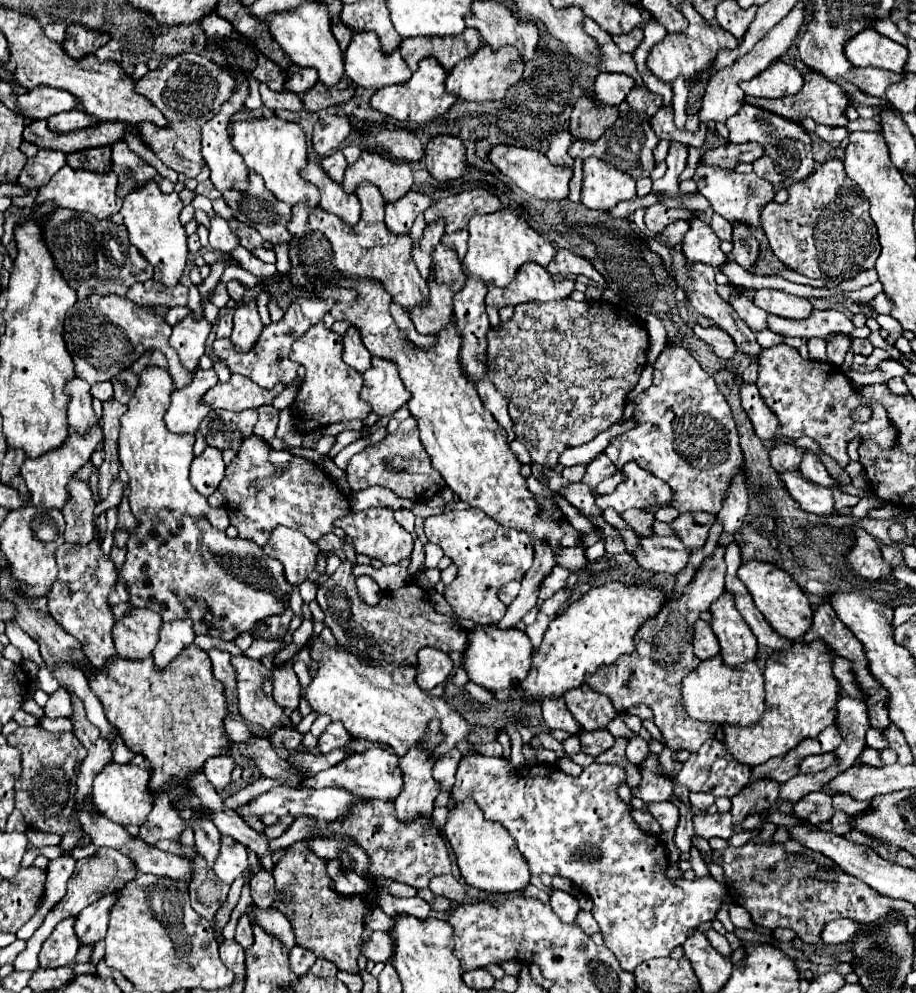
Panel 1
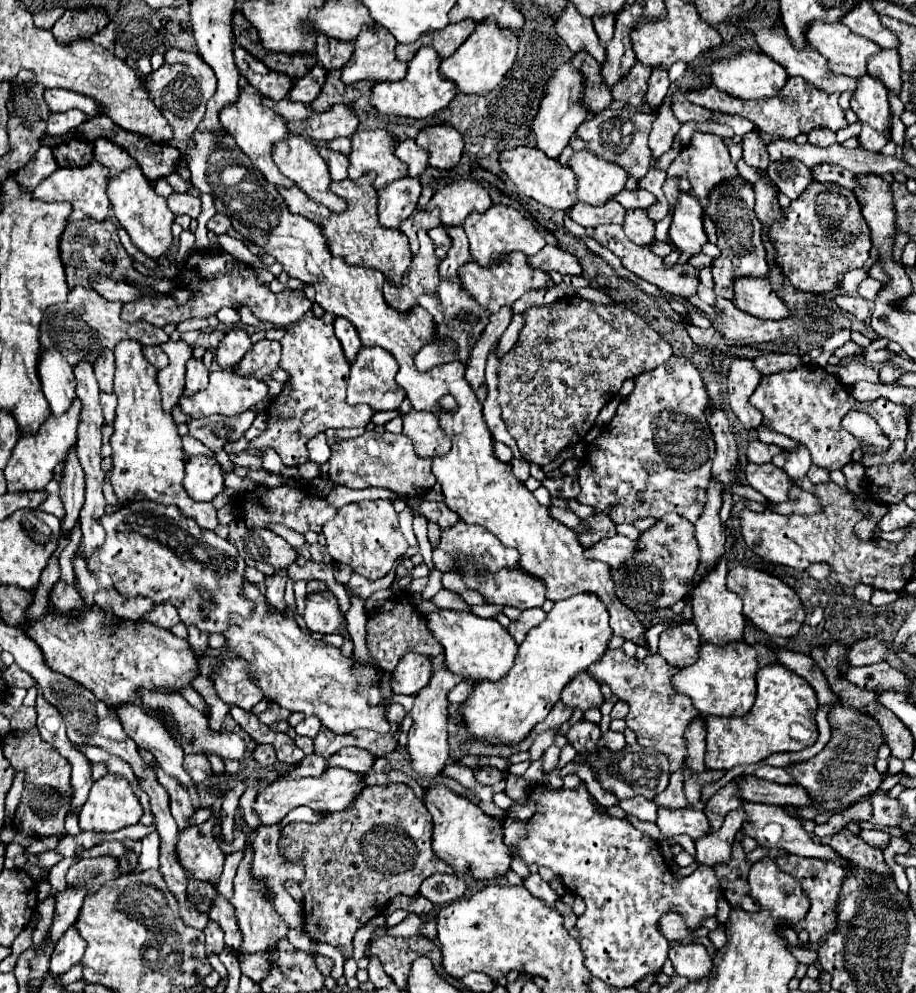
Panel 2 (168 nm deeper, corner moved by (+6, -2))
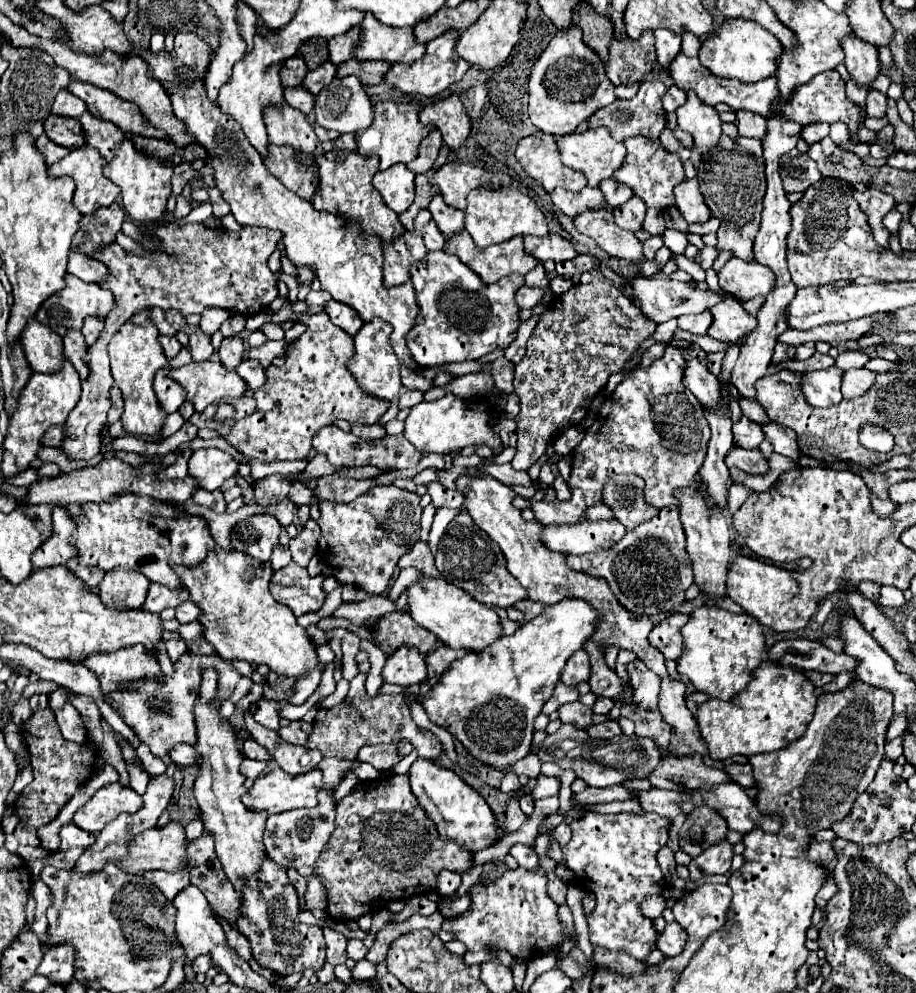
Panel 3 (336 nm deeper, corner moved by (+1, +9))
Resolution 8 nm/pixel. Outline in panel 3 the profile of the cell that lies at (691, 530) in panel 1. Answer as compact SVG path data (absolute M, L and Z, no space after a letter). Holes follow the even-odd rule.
M677 506L661 508L655 518L627 532L613 548L595 554L567 556L567 562L573 570L605 578L617 600L633 614L655 616L671 612L685 600L685 592L693 584L691 558L685 548L685 532Z

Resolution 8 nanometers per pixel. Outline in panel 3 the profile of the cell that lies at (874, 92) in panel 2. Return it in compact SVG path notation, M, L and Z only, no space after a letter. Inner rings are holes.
M849 36L847 40L843 40L843 52L845 66L851 78L857 82L859 88L871 92L871 82L881 74L877 48L871 48L871 44L863 44L863 40L859 40L857 36Z

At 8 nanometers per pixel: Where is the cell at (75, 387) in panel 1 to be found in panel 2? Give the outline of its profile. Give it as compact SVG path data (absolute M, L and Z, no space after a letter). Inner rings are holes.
M42 349L38 359L38 377L52 413L62 415L68 411L72 399L76 397L76 383L70 363L58 355L58 351Z

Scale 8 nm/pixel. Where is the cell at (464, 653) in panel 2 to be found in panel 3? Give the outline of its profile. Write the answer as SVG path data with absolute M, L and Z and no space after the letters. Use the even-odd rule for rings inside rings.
M423 576L419 582L411 584L407 588L409 592L409 612L417 624L431 630L445 646L453 650L467 650L467 652L483 652L489 644L501 638L503 626L499 622L497 612L491 606L479 604L467 592L461 588L455 588L455 584L449 584L445 580L435 580Z

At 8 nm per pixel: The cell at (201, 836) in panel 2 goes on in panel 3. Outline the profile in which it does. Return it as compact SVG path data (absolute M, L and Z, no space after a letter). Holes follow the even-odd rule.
M169 822L165 828L151 828L131 842L129 856L119 864L125 872L139 874L147 870L177 872L189 868L187 834L179 822Z

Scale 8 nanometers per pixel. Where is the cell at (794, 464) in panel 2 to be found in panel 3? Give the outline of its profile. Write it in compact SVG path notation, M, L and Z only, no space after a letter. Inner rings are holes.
M769 422L769 424L763 424L763 432L765 432L767 440L773 444L775 452L779 452L791 460L799 460L801 452L799 452L799 444L797 444L797 434L791 428Z

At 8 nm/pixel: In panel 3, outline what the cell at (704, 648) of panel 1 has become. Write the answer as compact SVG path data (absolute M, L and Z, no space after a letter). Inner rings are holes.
M671 614L661 620L651 632L651 644L659 648L667 660L679 660L683 652L683 636L681 628L689 622L687 614Z

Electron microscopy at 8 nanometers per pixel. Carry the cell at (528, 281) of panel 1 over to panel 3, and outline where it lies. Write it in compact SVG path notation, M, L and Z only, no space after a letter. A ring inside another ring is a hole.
M461 232L461 234L455 234L455 236L445 244L445 252L455 254L463 264L467 264L475 274L479 274L485 284L499 282L499 278L511 276L511 274L521 274L521 276L525 276L529 270L533 270L533 268L539 264L531 254L525 252L525 248L523 248L523 238L521 238L521 236L515 236L515 238L511 238L509 242L495 244L495 246L491 246L491 248L479 248L479 246L475 246L475 242L471 240L471 236L469 236L467 232Z

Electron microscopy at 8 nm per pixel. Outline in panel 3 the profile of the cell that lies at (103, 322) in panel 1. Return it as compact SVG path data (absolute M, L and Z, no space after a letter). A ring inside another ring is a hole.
M71 274L65 276L65 282L67 282L67 286L63 290L59 290L57 294L53 294L51 298L47 298L41 304L41 308L39 308L37 316L35 316L41 324L49 326L59 336L65 336L69 330L81 330L87 316L95 316L95 318L105 320L107 314L115 308L113 294L109 290L105 290L105 288L99 288L99 284L83 282L83 280L79 280L77 276L71 276Z

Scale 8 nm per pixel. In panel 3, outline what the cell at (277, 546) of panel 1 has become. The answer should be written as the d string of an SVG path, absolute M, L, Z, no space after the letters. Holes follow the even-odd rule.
M255 514L237 526L231 532L231 542L235 550L247 552L259 562L269 562L273 548L279 544L279 534L283 526L271 514Z

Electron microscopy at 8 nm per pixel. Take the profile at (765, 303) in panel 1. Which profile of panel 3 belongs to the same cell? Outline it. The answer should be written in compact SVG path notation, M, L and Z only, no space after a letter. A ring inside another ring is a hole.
M731 258L719 272L719 286L725 292L747 302L755 296L771 294L771 290L775 288L775 274L759 262Z

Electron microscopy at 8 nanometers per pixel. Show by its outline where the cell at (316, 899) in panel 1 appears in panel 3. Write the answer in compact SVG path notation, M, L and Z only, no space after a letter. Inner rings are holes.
M383 776L383 778L377 778L377 780L371 780L371 782L359 782L353 792L349 796L345 796L339 804L337 804L337 824L335 824L335 830L331 834L331 838L327 840L317 864L315 864L315 872L319 876L319 880L323 882L325 886L325 892L327 892L327 916L331 920L357 920L359 916L367 914L367 912L377 912L381 908L385 908L387 902L391 900L409 900L411 896L417 896L417 894L427 894L431 890L435 890L435 878L439 874L439 870L447 868L447 870L455 870L455 872L465 872L469 870L471 866L471 858L473 854L459 848L455 842L443 842L439 840L439 834L435 830L435 824L427 818L425 810L419 806L417 798L413 796L411 792L411 786L409 786L409 776Z

